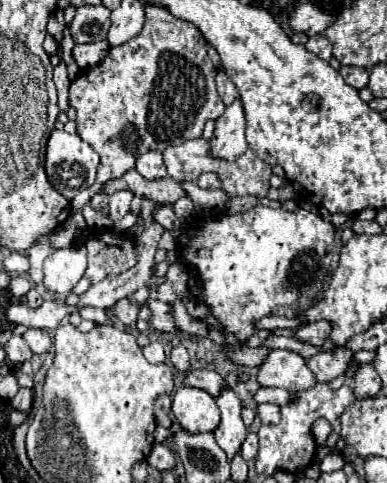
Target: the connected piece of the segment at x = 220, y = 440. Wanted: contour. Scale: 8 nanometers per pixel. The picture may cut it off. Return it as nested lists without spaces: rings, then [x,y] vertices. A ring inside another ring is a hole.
[[[225,388],[219,396],[217,396],[217,406],[221,410],[221,422],[215,428],[215,438],[217,444],[225,450],[227,458],[231,460],[233,454],[239,452],[241,442],[247,436],[247,428],[241,422],[241,400],[237,398],[237,394],[231,388]]]

